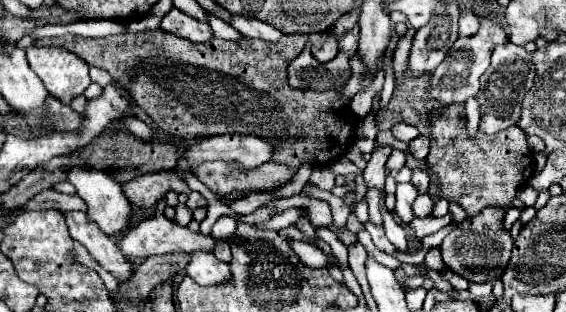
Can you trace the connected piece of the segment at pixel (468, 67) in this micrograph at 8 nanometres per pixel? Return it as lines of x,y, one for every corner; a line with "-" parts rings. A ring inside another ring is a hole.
482,18
480,30
474,36
458,38
456,44
452,46
452,50
448,52
448,56
444,58
444,62
440,62
440,68
434,70
434,76
430,80
430,96
444,102
444,104
462,104
468,98
476,96
480,90
478,80
490,64
492,50
498,44
506,44
506,42
508,42
508,34
500,26
500,22
496,18

